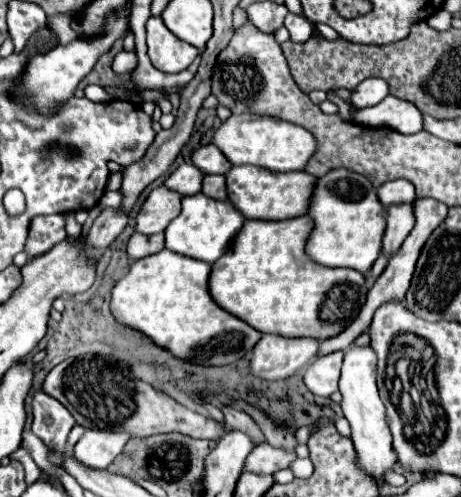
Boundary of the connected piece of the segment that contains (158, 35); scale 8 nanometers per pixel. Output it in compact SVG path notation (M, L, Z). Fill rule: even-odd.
M150 17L146 23L148 31L148 57L152 65L164 73L178 73L184 71L200 51L190 43L178 39L160 17Z

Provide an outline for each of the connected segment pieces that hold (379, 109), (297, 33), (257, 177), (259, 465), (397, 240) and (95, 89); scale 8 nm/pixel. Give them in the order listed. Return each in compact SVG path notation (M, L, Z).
M388 95L376 107L366 107L366 111L356 111L352 107L354 121L366 127L390 127L404 135L414 135L422 131L422 115L410 103Z
M288 13L284 19L284 27L290 31L290 41L294 41L294 43L306 43L312 35L310 21L304 15Z
M254 165L232 167L232 171L226 173L226 181L228 181L228 199L234 203L234 207L242 211L246 219L266 219L266 221L280 221L306 215L316 187L316 177L306 171L272 173L268 169L260 169Z
M270 443L256 445L256 451L248 455L248 467L244 471L260 473L260 475L272 475L280 469L286 469L296 459L294 451L284 451L278 447L272 447Z
M398 203L388 207L388 229L384 235L382 253L392 255L400 249L402 241L414 227L414 207L412 203Z
M88 85L88 87L84 89L84 92L82 90L78 93L78 91L80 91L80 89L75 92L75 96L84 97L84 93L86 93L86 97L88 97L90 101L94 101L94 103L104 103L104 101L112 101L112 99L114 99L114 97L110 97L110 93L108 93L106 89L102 89L102 87L98 87L98 85Z

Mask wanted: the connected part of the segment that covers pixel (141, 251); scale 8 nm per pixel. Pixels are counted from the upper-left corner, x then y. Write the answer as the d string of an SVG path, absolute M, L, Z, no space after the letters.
M134 233L128 241L128 255L132 259L142 259L142 257L154 255L162 249L164 249L164 233L158 233L158 235Z

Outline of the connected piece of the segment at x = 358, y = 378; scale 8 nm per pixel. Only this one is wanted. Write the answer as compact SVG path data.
M348 347L344 351L344 365L340 377L342 411L352 427L352 441L358 453L358 463L368 475L382 481L384 473L396 465L396 453L392 451L392 435L386 425L384 403L378 397L376 387L376 353L372 347Z

